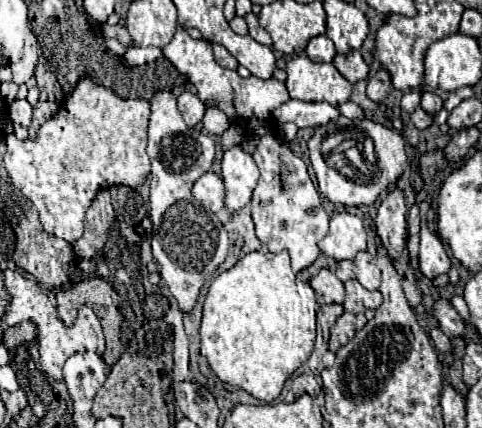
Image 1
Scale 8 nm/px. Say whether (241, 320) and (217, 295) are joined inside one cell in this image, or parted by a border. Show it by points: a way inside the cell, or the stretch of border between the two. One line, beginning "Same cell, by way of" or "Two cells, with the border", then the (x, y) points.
Same cell, by way of (224, 310)

